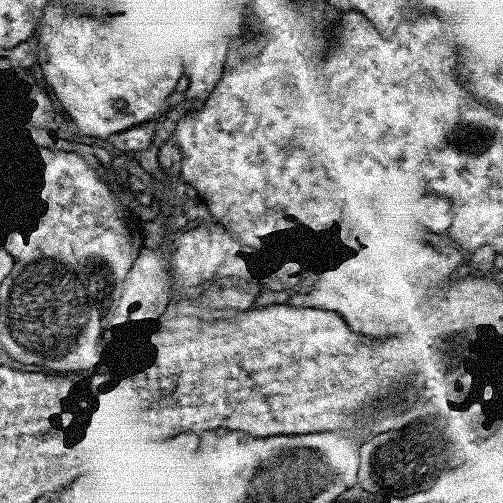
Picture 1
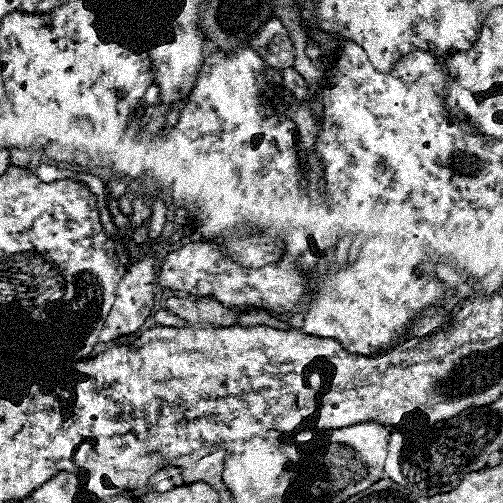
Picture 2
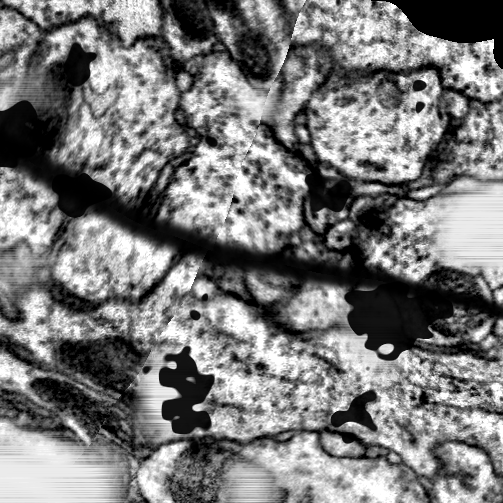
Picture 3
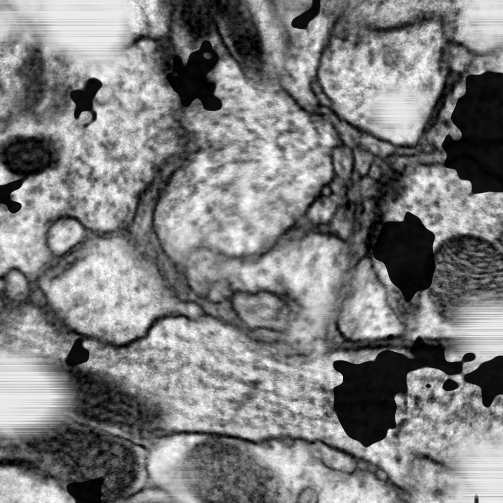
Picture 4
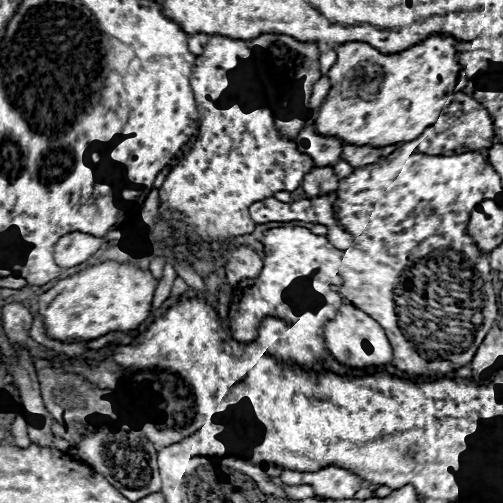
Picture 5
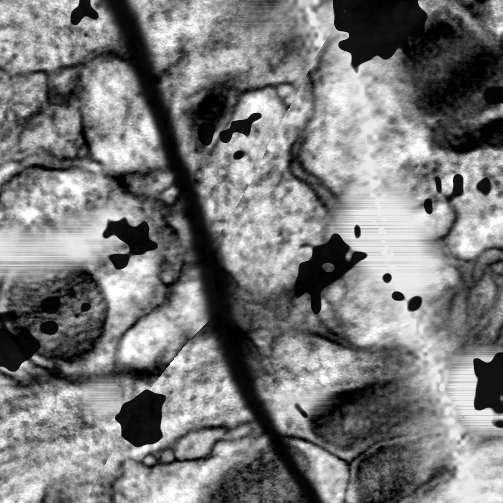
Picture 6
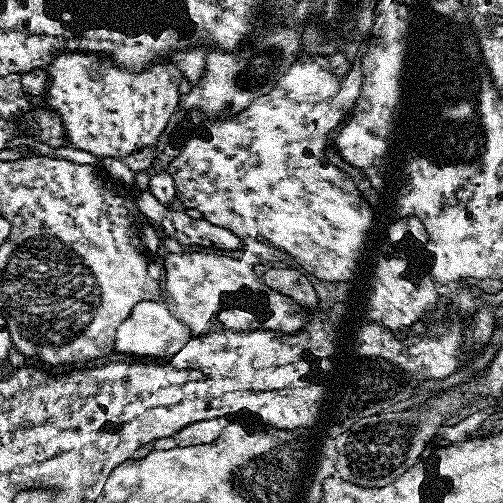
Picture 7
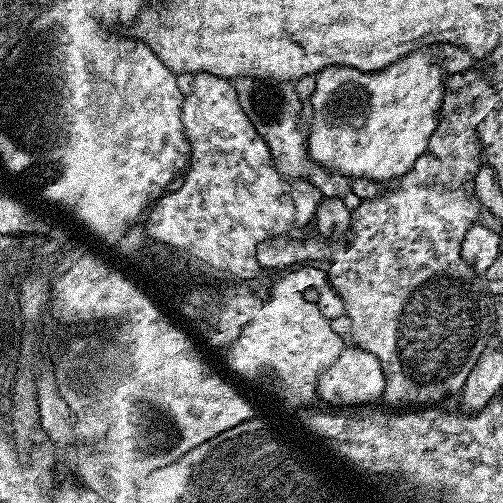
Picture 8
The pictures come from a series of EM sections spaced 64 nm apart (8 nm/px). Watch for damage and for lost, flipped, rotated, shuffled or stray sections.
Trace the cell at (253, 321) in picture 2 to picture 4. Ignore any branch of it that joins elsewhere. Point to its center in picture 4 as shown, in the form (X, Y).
(106, 293)

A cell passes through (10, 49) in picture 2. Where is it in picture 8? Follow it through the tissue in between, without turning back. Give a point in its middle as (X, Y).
(376, 128)

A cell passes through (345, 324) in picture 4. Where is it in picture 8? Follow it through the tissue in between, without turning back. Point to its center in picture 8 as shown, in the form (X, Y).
(353, 381)

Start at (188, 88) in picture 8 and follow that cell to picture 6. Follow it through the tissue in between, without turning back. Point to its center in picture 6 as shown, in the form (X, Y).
(288, 92)

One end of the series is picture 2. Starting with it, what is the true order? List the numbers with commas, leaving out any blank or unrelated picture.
2, 1, 4, 3, 7, 6, 5, 8

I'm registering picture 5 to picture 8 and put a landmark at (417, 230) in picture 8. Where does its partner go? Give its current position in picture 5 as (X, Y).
(423, 202)

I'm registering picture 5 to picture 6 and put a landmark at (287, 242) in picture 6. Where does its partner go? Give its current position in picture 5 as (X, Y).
(193, 208)

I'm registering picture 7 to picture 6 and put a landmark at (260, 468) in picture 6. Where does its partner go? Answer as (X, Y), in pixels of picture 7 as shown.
(266, 462)

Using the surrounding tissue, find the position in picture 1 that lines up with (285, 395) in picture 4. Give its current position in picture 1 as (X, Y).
(219, 382)

